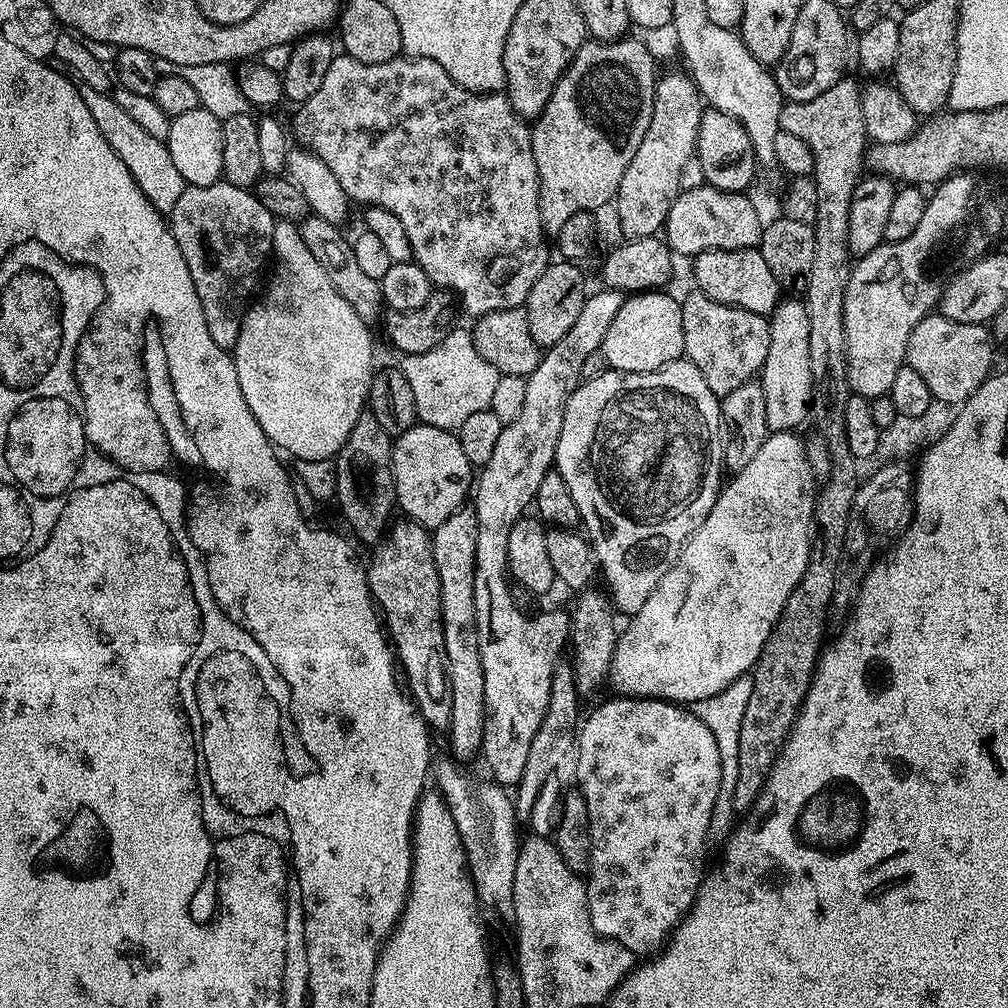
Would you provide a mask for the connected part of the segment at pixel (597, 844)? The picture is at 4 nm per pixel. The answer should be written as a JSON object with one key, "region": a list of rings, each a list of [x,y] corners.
{"region":[[[615,698],[594,713],[584,725],[578,728],[580,745],[576,748],[576,776],[578,787],[586,802],[588,821],[590,822],[590,838],[592,852],[588,856],[588,871],[586,873],[586,887],[588,890],[588,913],[592,919],[594,930],[605,940],[614,940],[621,948],[629,953],[648,952],[656,944],[656,939],[665,932],[671,933],[676,925],[684,919],[685,912],[692,906],[696,898],[697,880],[696,859],[700,856],[700,847],[708,836],[708,823],[714,820],[716,811],[716,795],[720,789],[720,755],[718,746],[714,742],[714,734],[695,711],[686,709],[676,702],[658,700],[655,698]]]}

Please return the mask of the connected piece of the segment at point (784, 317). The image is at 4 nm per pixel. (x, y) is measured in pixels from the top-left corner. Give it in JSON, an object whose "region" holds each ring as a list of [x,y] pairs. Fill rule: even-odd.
{"region":[[[799,299],[777,303],[768,320],[768,353],[762,369],[762,385],[765,392],[766,416],[774,416],[778,430],[794,430],[808,416],[808,399],[812,396],[814,381],[810,367],[810,318],[808,309]]]}

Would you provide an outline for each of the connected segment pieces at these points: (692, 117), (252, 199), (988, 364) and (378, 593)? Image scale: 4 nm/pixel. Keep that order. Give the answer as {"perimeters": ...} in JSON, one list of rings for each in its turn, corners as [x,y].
{"perimeters":[[[[681,73],[661,78],[656,88],[656,101],[648,116],[648,126],[644,129],[642,146],[638,146],[634,158],[630,158],[630,166],[626,166],[622,182],[614,193],[616,223],[618,231],[624,235],[621,237],[637,240],[655,236],[663,229],[670,206],[681,193],[678,178],[682,174],[682,165],[696,150],[701,111],[702,97],[691,76]]],[[[217,182],[206,186],[185,187],[182,198],[178,198],[174,210],[170,213],[172,237],[174,242],[178,242],[178,250],[182,250],[182,258],[186,258],[186,266],[190,270],[190,278],[202,306],[202,314],[206,318],[206,330],[210,330],[214,346],[225,350],[236,347],[244,313],[248,311],[250,301],[257,291],[256,275],[264,264],[264,255],[267,257],[270,252],[274,219],[272,220],[268,210],[269,205],[251,191],[227,182]]],[[[928,314],[919,320],[904,345],[903,359],[928,388],[933,401],[959,405],[968,399],[979,384],[988,379],[992,368],[992,346],[987,327],[978,324],[955,324],[943,314]]],[[[407,518],[401,519],[401,524],[396,524],[387,529],[386,535],[375,545],[376,553],[372,556],[372,561],[366,564],[366,575],[368,577],[368,591],[378,609],[379,615],[382,617],[383,627],[386,629],[387,635],[390,637],[391,647],[394,649],[395,659],[404,667],[404,676],[408,679],[407,691],[410,693],[411,699],[414,701],[415,711],[421,720],[429,729],[440,730],[447,729],[450,722],[450,700],[448,698],[448,672],[444,668],[444,631],[442,630],[442,618],[440,617],[440,607],[442,606],[442,590],[440,589],[440,579],[438,578],[438,566],[434,562],[434,554],[432,553],[432,537],[429,529],[424,525],[415,523]]]]}

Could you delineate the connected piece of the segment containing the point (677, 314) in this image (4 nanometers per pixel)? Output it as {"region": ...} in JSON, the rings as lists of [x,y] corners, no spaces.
{"region":[[[653,290],[632,294],[625,299],[624,305],[614,314],[614,322],[610,322],[610,330],[606,330],[606,338],[602,345],[602,355],[609,369],[618,372],[653,372],[671,360],[681,359],[684,351],[682,338],[682,310],[677,297],[667,296],[667,291]]]}

